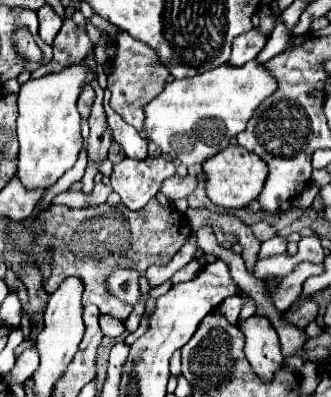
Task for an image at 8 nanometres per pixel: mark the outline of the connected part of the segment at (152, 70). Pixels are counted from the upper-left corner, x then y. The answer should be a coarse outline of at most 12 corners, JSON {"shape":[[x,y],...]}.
{"shape":[[119,33],[109,105],[143,139],[143,107],[165,89],[153,49]]}

